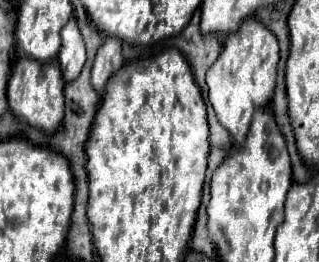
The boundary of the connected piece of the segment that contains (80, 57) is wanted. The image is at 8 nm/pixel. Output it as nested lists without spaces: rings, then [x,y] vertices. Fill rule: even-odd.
[[[71,18],[67,26],[61,30],[61,38],[63,38],[63,46],[59,52],[59,66],[65,82],[73,82],[81,74],[85,64],[85,44],[79,34],[75,18]]]

